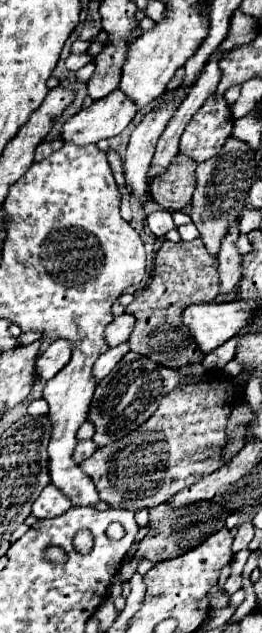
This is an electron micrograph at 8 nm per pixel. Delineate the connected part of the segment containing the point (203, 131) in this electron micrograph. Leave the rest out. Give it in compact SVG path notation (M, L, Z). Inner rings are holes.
M209 97L209 101L205 101L205 105L193 115L189 125L185 127L179 153L191 157L197 163L215 157L231 135L233 121L235 119L225 97Z

